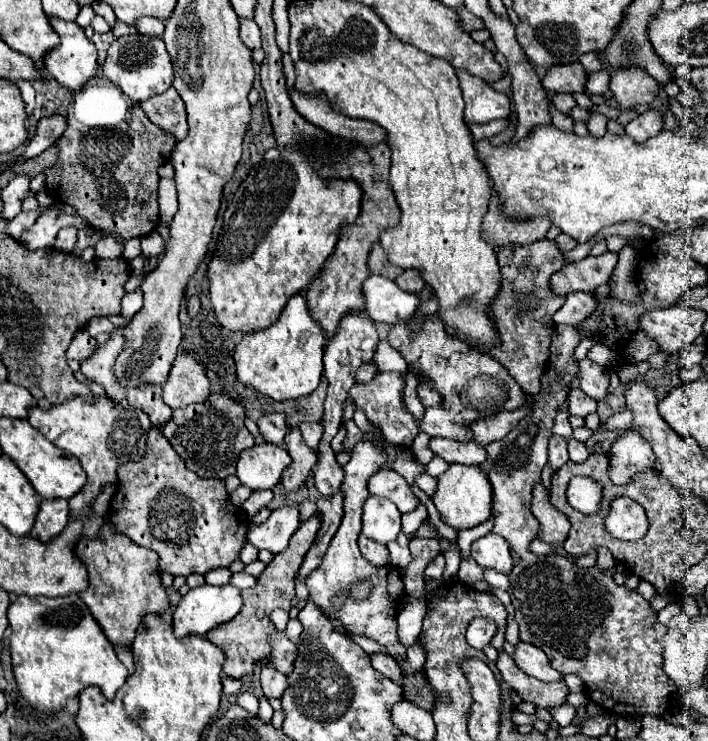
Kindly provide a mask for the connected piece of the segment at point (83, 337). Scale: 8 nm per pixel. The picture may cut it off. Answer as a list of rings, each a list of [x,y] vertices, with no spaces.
[[[78,330],[66,350],[66,358],[84,360],[84,356],[88,356],[88,352],[92,352],[92,346],[96,346],[96,340],[86,330]]]

